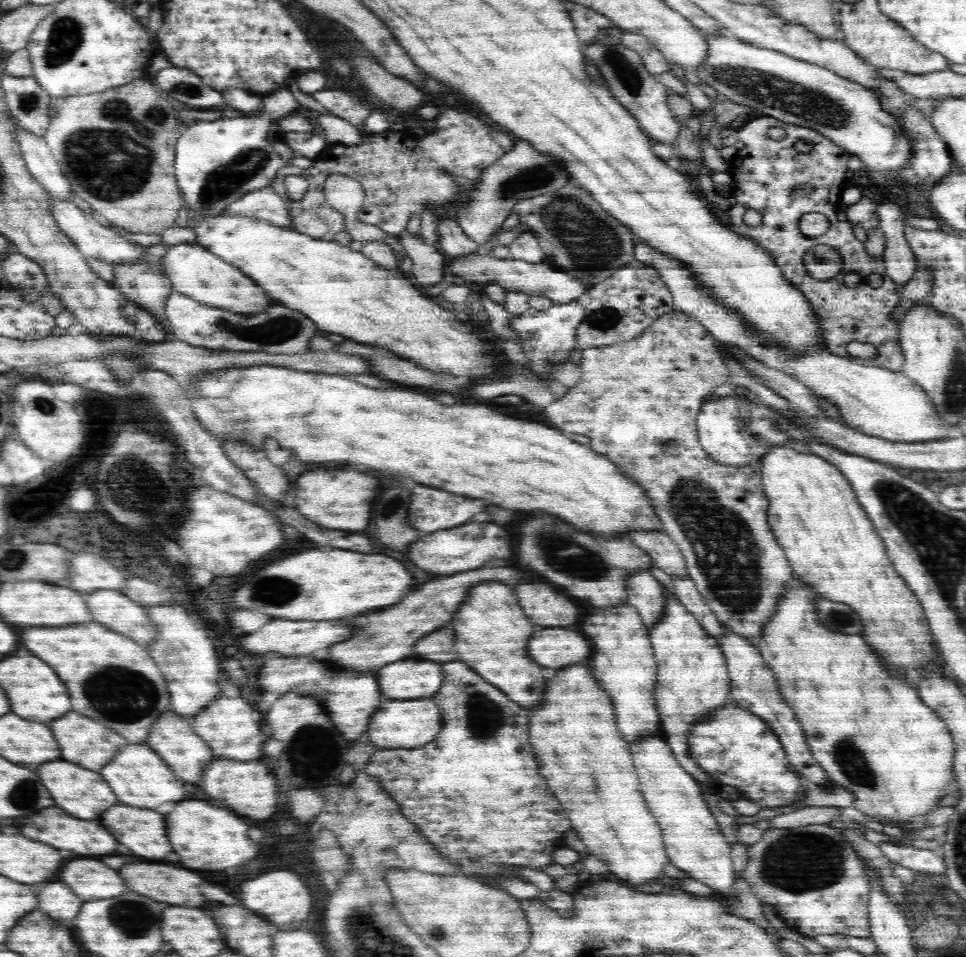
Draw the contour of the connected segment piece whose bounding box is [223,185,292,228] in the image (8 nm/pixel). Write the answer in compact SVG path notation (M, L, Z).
M265 185L264 188L248 192L236 202L232 201L223 212L224 216L266 220L276 226L291 228L292 216L287 203L282 202L283 197L278 196L270 186Z

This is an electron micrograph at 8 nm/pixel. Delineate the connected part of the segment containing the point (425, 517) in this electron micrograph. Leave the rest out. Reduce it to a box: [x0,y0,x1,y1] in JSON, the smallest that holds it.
[410,486,484,534]

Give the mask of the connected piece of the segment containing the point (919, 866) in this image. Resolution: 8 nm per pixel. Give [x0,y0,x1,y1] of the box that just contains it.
[879,843,946,874]

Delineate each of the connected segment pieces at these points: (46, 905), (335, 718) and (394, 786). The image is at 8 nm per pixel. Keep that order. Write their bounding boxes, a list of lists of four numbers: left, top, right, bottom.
[[40,882,82,920],[272,658,384,741],[365,662,571,878]]

